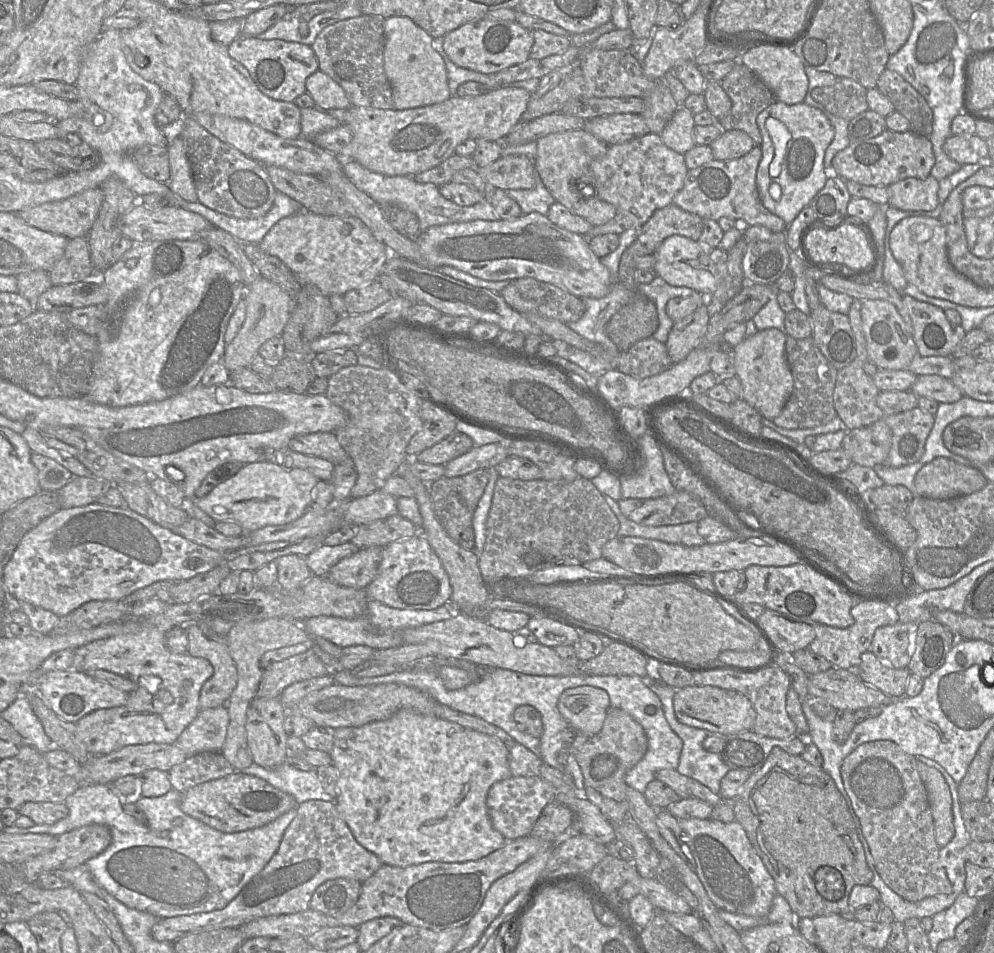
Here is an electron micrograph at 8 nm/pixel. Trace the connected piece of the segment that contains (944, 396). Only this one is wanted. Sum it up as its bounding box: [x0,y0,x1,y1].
[910,375,963,403]

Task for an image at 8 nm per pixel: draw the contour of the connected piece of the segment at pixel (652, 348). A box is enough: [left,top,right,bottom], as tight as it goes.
[617,338,673,379]

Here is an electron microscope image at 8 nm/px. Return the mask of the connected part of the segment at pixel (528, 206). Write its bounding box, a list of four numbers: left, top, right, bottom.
[505,172,556,215]

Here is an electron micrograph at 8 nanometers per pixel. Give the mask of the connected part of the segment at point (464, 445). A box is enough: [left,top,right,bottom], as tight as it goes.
[409,430,474,465]

